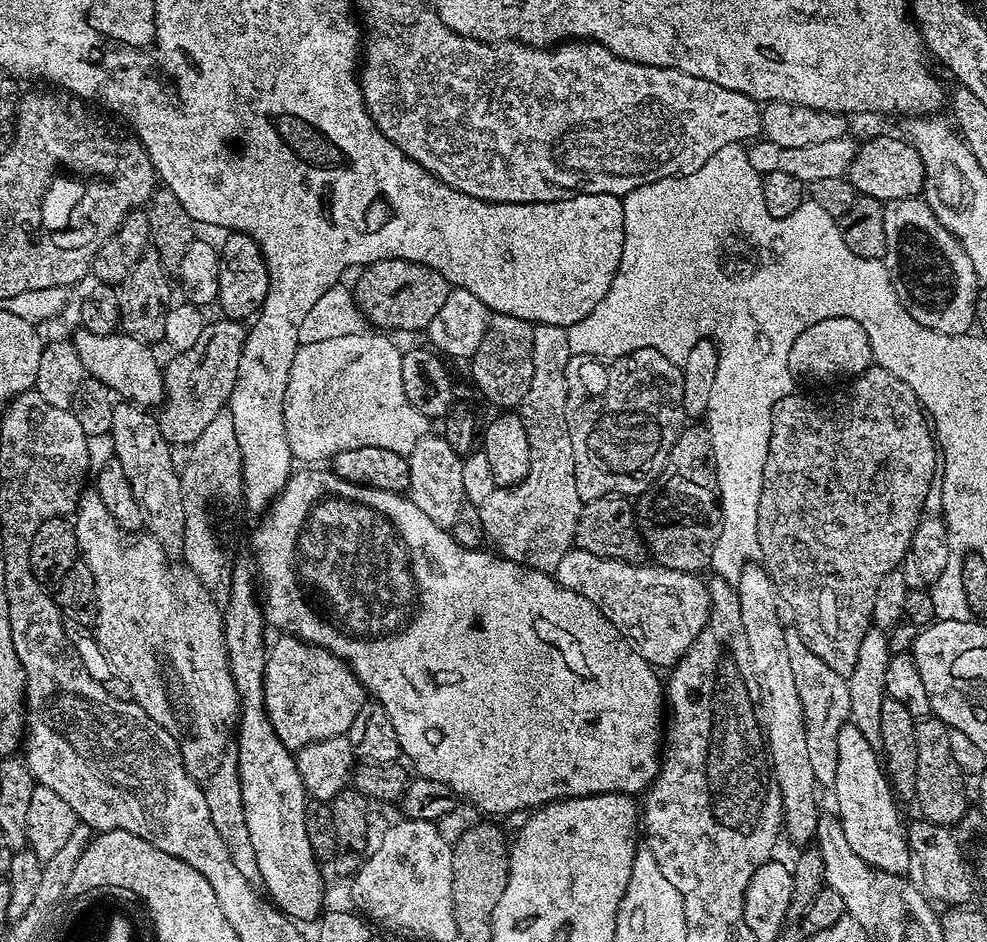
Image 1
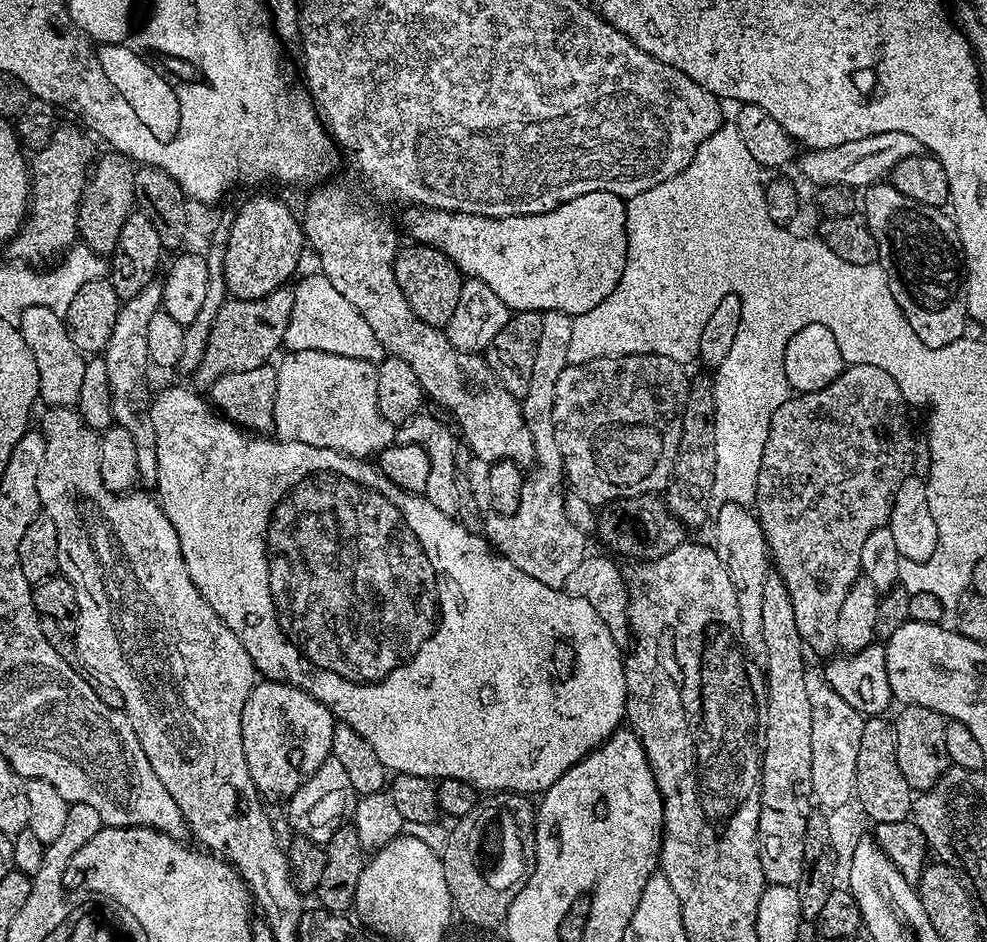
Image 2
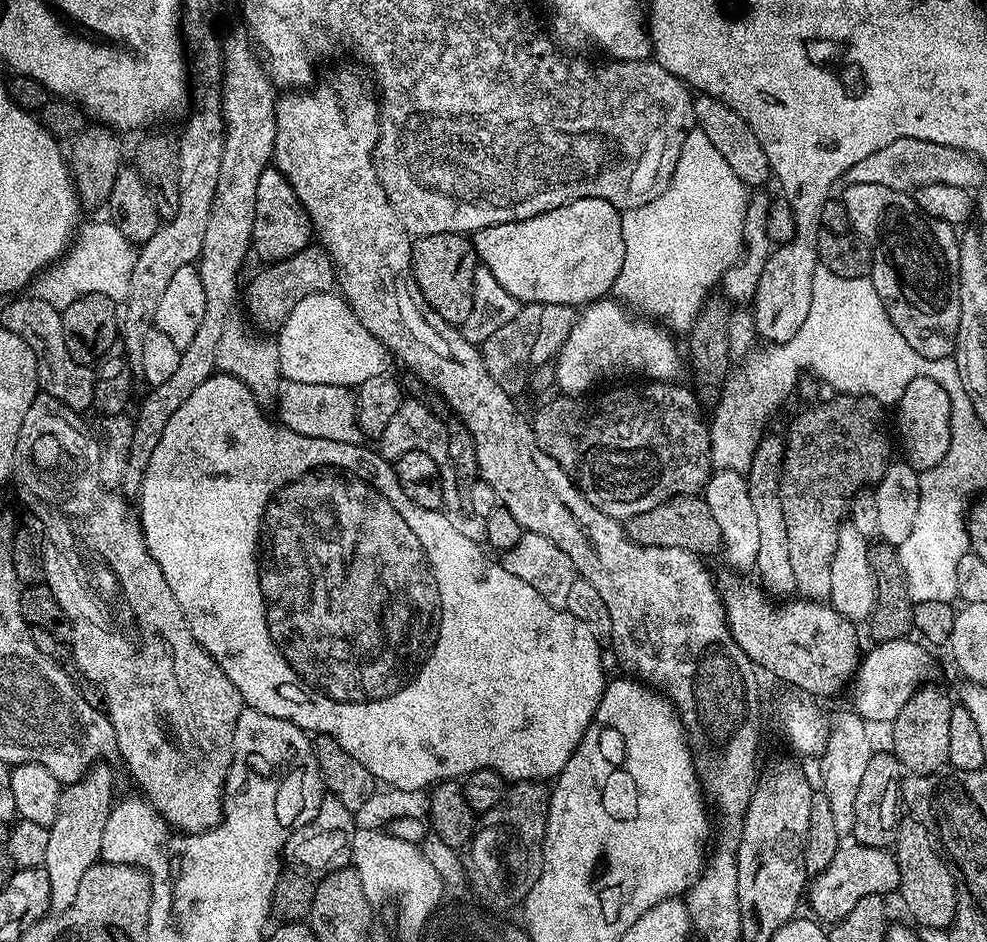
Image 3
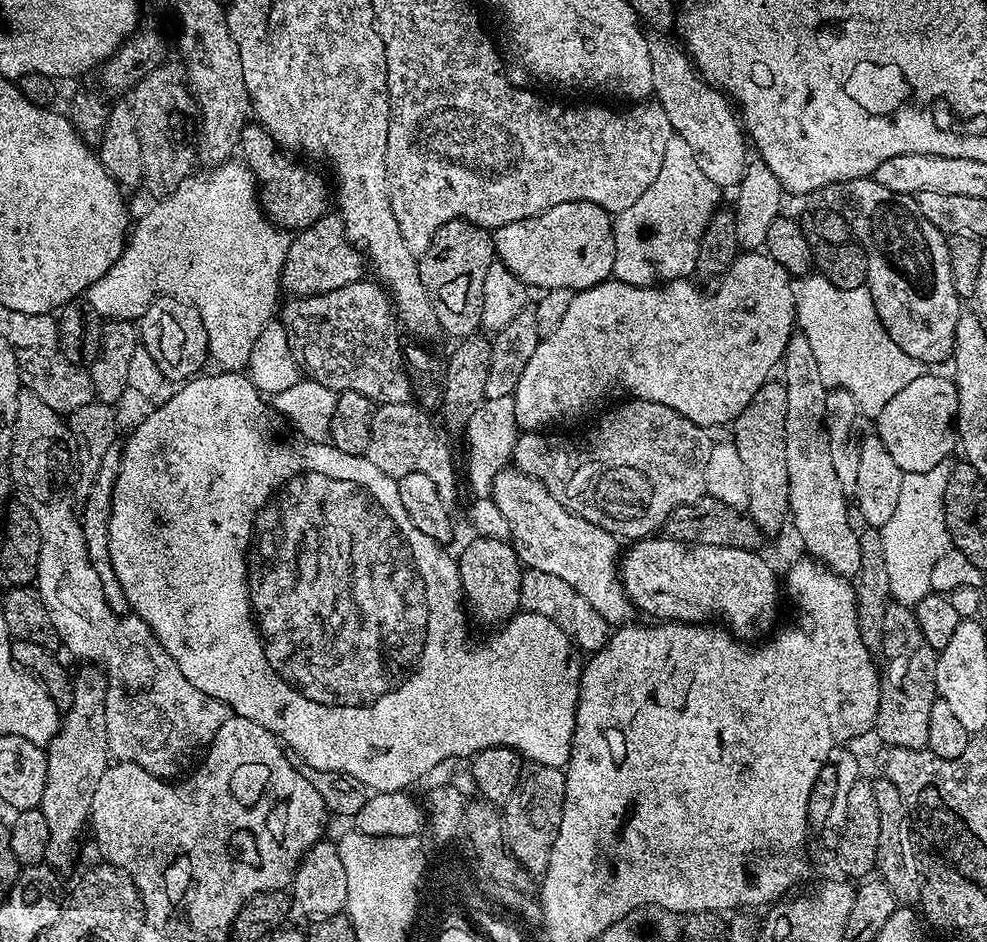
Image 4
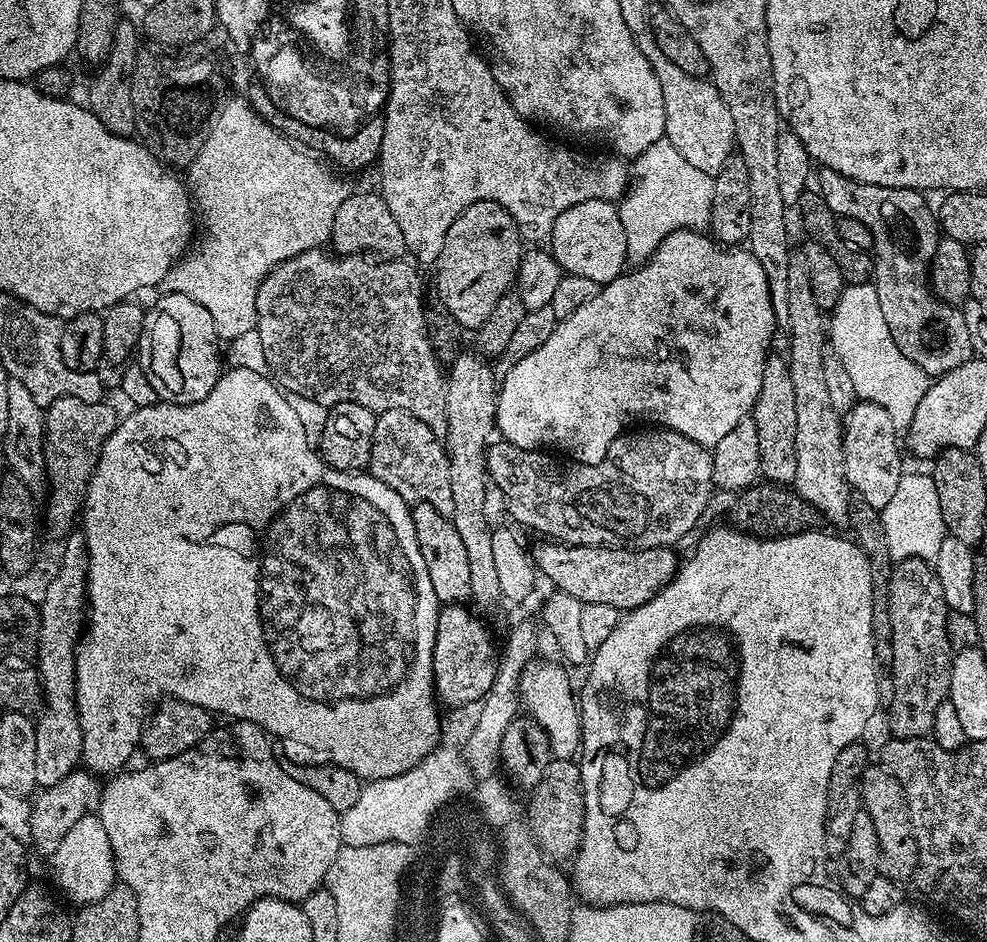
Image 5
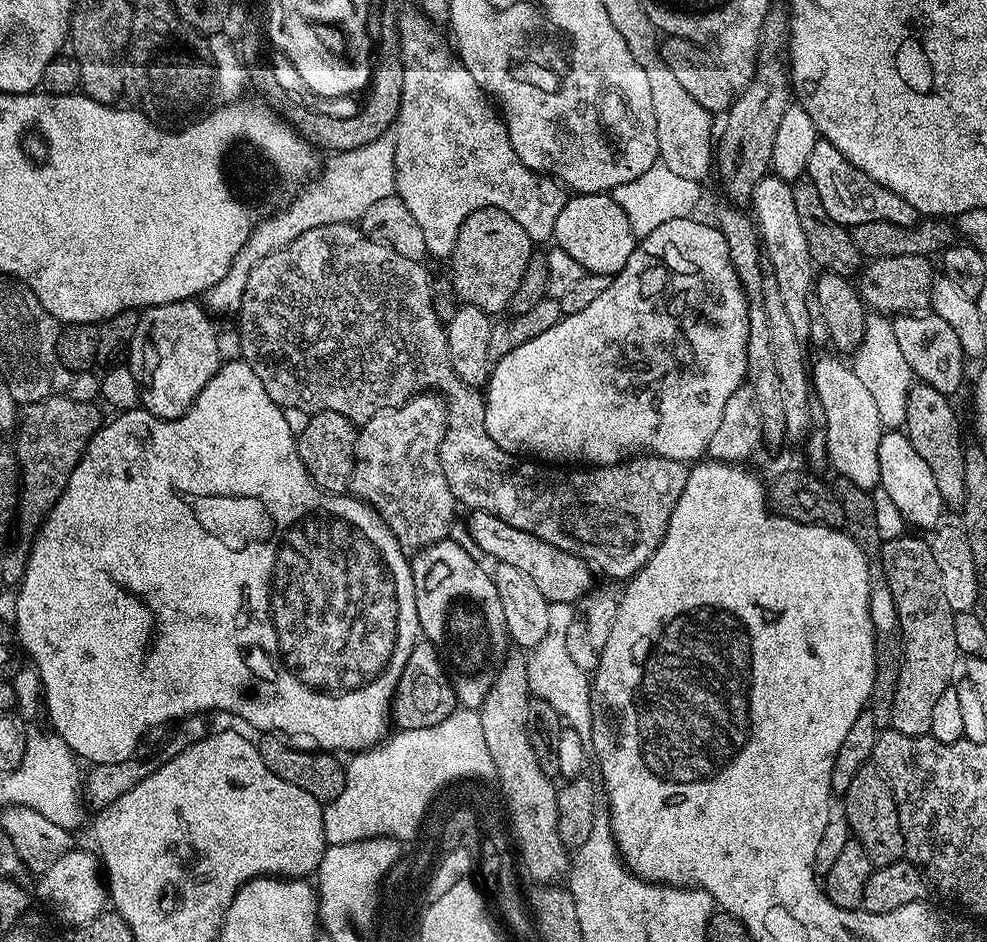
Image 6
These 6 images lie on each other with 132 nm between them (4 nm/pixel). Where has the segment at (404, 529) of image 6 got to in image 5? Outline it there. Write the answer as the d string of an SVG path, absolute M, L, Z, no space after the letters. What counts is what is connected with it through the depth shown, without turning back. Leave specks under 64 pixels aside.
M402 408L379 413L374 426L374 442L370 446L367 471L378 482L386 482L402 499L412 504L429 504L443 516L451 517L454 494L450 494L448 454L441 437L426 422L414 418Z

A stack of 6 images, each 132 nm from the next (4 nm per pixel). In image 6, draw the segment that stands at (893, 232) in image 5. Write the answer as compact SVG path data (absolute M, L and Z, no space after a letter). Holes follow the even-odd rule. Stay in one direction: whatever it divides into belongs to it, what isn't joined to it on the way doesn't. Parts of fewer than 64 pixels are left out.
M817 139L814 150L810 154L810 162L806 173L807 179L814 182L814 187L822 198L822 206L826 206L826 214L834 218L834 222L851 226L862 222L890 222L898 226L911 228L917 223L918 214L906 198L894 194L886 186L874 182L858 166L851 164L829 140ZM934 314L897 316L892 320L892 329L894 338L898 338L898 346L906 357L906 362L912 367L913 377L917 381L934 386L934 390L947 397L959 390L960 383L966 380L966 357L962 342L958 342L958 334L950 330L947 322L942 322L942 318Z

